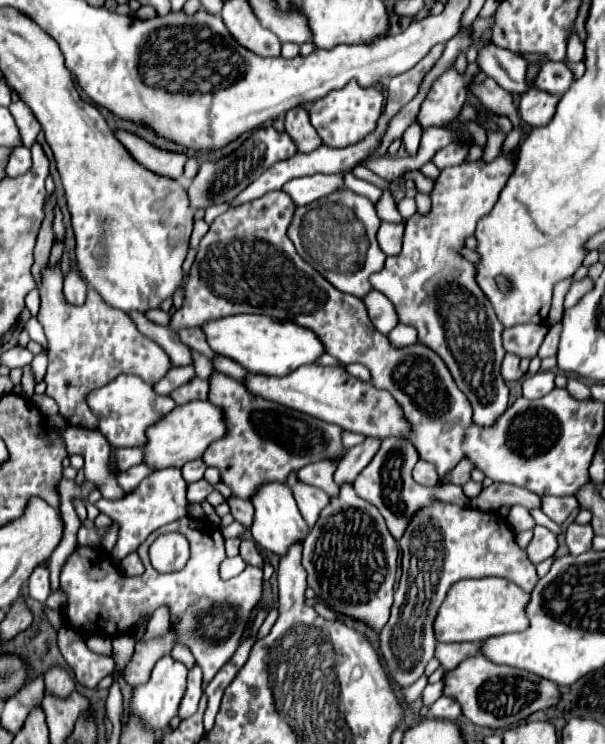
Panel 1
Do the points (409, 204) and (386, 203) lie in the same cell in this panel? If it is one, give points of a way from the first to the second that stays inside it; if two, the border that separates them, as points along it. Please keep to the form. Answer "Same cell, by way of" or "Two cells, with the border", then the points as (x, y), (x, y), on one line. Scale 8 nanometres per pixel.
Two cells, with the border (397, 204), (397, 209), (399, 210), (401, 217), (403, 217), (403, 219), (406, 220)

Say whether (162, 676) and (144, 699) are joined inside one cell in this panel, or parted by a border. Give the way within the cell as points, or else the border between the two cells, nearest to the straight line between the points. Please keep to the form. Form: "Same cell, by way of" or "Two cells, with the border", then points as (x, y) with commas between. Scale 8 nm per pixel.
Same cell, by way of (158, 694)

